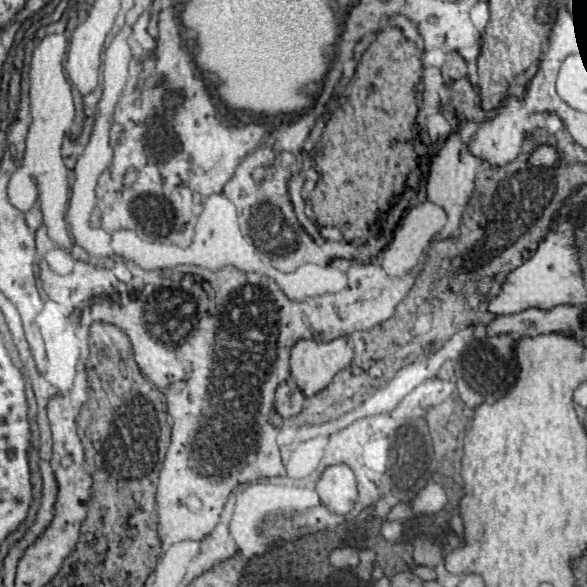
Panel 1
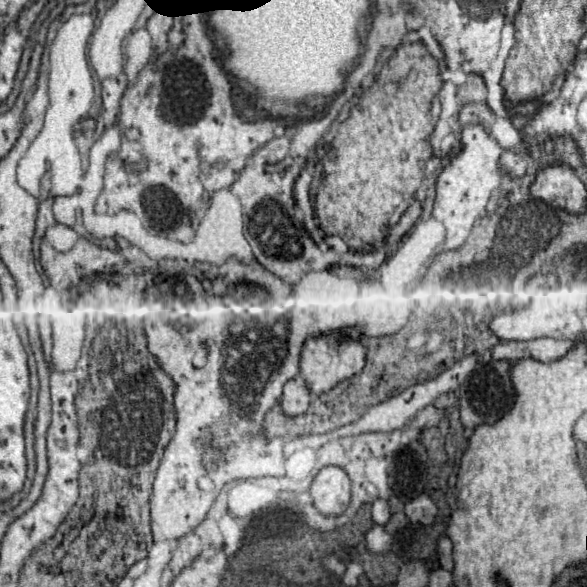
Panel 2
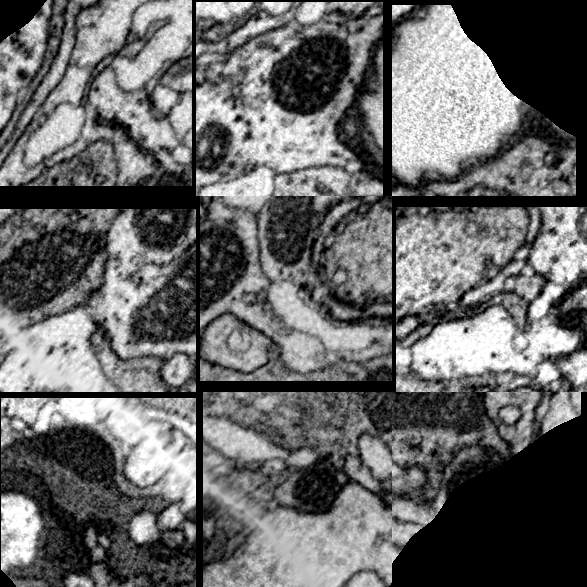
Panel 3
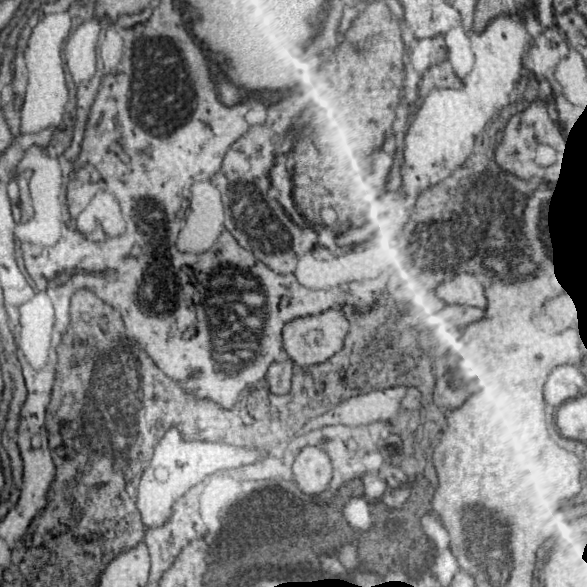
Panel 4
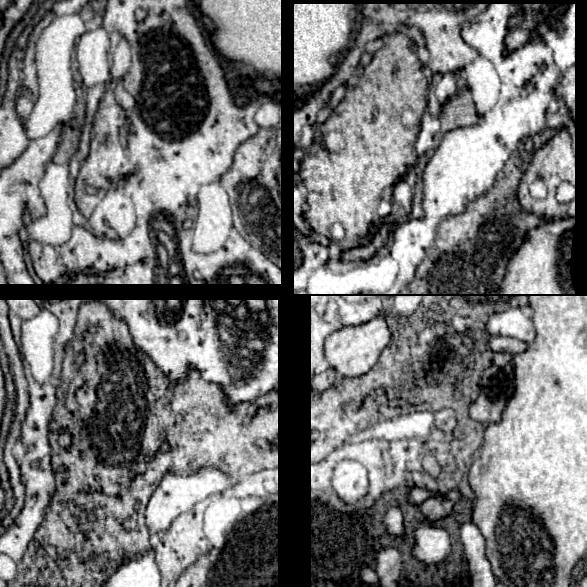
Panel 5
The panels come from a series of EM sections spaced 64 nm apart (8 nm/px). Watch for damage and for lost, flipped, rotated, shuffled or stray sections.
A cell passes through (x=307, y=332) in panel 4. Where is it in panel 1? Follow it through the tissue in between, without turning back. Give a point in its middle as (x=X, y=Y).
(x=312, y=365)

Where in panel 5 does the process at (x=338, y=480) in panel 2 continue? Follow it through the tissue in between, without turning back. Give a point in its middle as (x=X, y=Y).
(x=350, y=479)

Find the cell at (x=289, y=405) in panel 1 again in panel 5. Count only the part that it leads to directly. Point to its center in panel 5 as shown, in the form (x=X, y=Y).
(x=323, y=381)

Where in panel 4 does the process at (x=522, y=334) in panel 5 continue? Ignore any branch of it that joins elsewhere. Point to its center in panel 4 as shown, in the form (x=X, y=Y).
(x=462, y=290)

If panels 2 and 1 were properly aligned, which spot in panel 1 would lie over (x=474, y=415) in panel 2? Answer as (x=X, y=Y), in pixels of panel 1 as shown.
(x=470, y=393)

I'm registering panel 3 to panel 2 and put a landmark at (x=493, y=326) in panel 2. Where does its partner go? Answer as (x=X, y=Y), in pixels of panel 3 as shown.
(x=368, y=448)

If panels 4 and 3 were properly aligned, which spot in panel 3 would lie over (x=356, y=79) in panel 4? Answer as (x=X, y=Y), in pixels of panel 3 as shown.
(x=455, y=242)

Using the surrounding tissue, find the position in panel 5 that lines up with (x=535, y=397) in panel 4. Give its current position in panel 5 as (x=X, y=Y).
(x=586, y=431)

